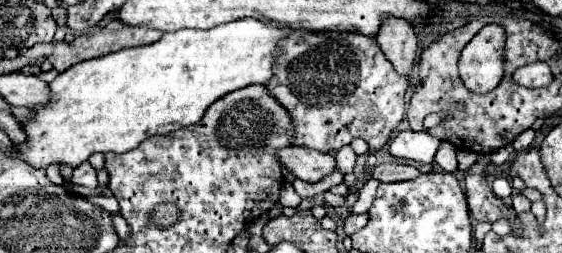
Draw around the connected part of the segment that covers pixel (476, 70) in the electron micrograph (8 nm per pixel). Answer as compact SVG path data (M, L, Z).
M485 25L473 41L463 49L459 71L467 89L489 93L503 79L505 61L505 29L501 25Z

